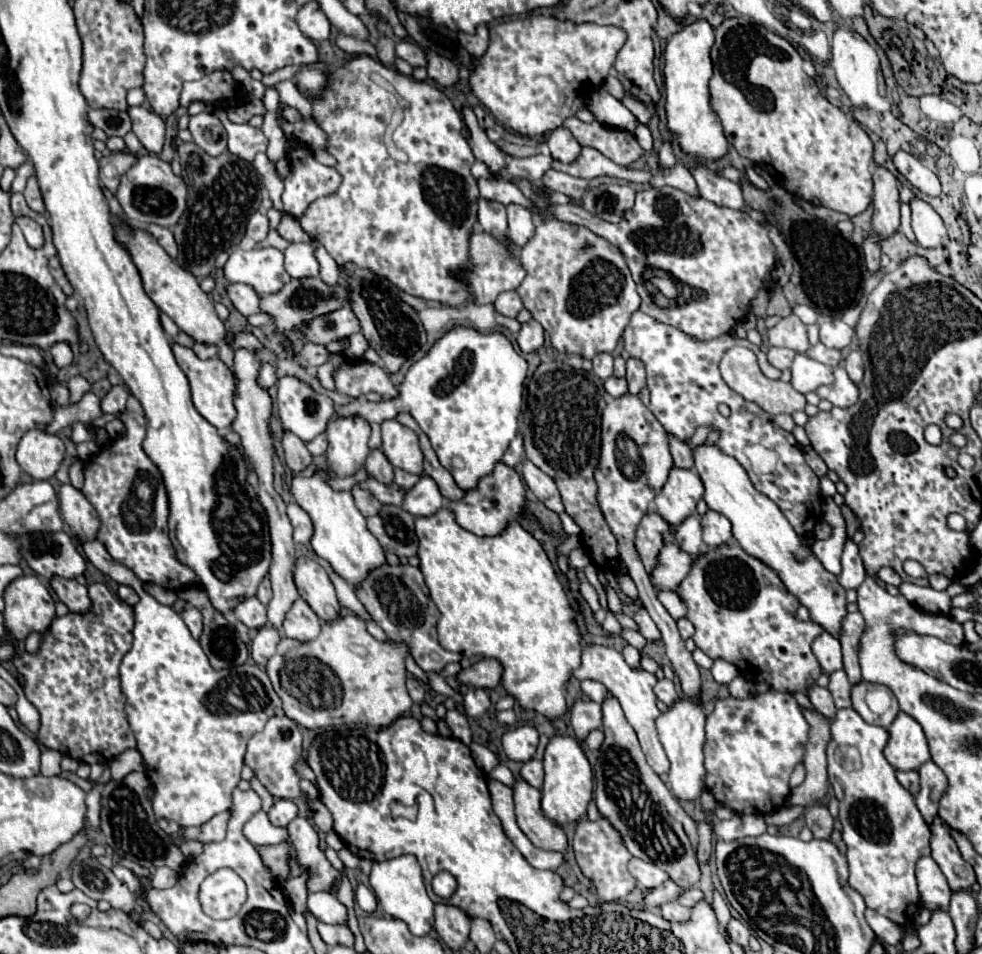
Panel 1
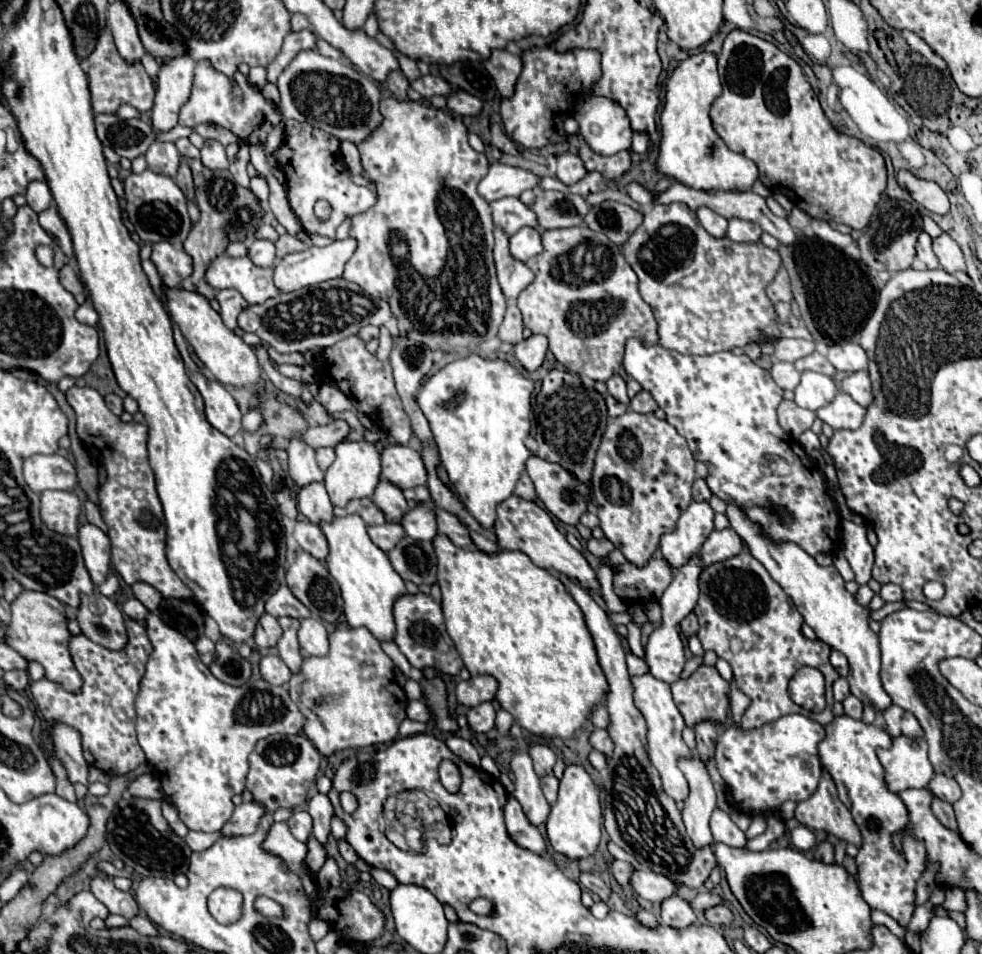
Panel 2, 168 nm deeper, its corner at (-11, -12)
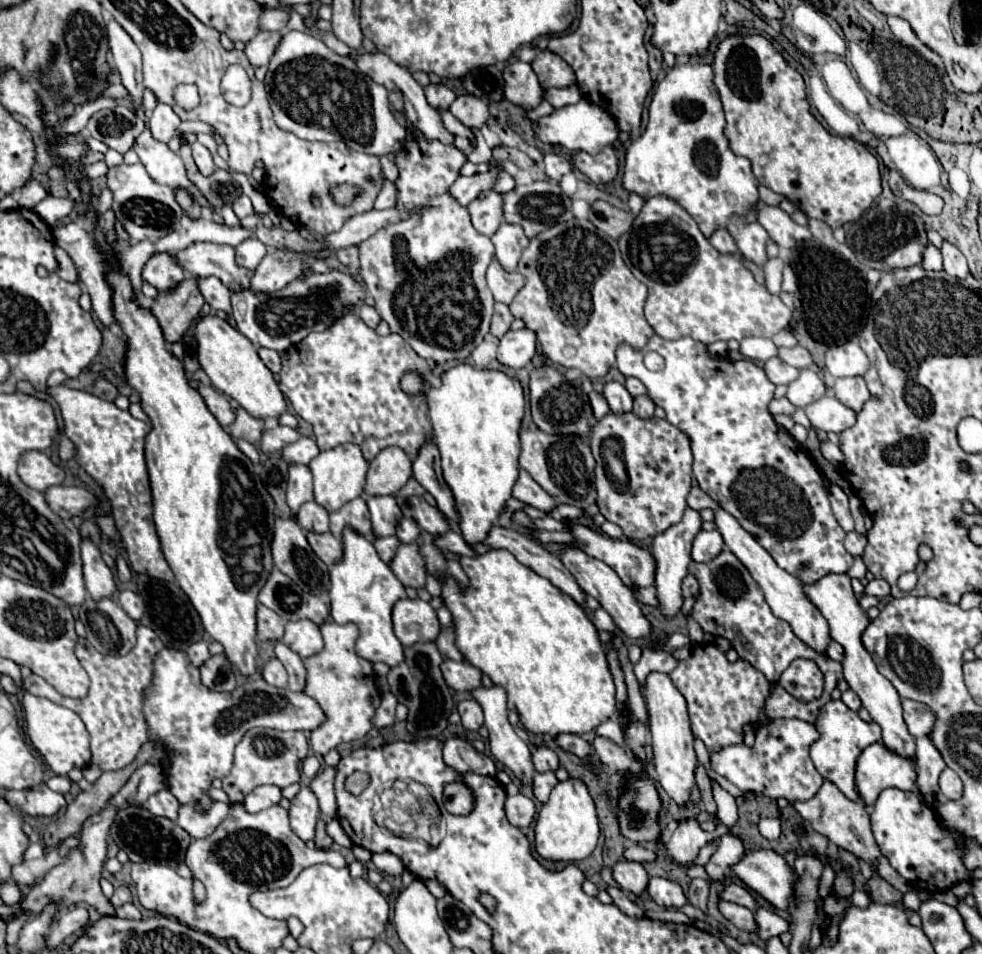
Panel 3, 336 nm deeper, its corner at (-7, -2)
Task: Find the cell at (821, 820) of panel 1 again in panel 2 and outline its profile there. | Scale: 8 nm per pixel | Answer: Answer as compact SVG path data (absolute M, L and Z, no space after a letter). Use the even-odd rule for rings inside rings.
M823 840L819 842L819 846L815 848L815 858L821 860L821 862L833 862L833 856L835 856L835 850L833 850L833 844Z

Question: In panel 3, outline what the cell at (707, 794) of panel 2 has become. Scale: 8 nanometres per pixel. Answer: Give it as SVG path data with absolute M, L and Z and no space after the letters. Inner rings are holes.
M695 820L681 822L679 828L671 834L671 838L665 840L665 850L667 850L667 860L691 868L697 860L699 850L721 836L730 833L731 828L723 825L719 826L714 832L705 832L699 828Z

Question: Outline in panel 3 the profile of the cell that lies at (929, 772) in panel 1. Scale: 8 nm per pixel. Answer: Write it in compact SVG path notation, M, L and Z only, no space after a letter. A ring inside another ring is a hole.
M945 768L941 772L941 776L939 776L939 792L949 800L959 800L963 796L963 782L951 768Z

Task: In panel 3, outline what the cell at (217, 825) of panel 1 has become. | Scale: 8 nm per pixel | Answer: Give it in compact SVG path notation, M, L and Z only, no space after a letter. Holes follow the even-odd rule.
M265 784L255 788L247 798L245 798L245 808L249 808L249 812L259 812L265 808L271 808L275 804L281 802L281 788L273 786L273 784Z

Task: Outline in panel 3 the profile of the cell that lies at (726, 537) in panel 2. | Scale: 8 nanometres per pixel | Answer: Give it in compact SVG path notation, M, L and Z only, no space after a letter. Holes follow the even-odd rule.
M717 530L711 532L699 532L693 540L693 550L691 556L695 562L709 562L715 556L719 556L719 552L723 550L723 540L721 534Z

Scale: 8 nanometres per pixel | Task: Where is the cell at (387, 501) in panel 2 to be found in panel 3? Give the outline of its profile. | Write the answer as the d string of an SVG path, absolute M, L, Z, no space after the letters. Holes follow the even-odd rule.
M375 496L369 500L365 498L369 512L371 512L371 538L383 538L395 534L395 528L401 520L401 510L393 496Z

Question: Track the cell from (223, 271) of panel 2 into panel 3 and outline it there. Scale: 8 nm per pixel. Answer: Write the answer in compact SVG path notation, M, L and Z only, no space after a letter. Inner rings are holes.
M199 242L173 252L187 276L215 276L233 292L249 288L253 272L235 264L235 248L227 244Z

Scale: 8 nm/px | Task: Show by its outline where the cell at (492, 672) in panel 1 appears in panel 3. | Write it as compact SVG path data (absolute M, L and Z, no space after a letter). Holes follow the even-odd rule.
M443 660L441 664L443 678L449 688L453 690L473 690L477 684L481 684L481 670L471 666L469 662L453 662L453 660Z

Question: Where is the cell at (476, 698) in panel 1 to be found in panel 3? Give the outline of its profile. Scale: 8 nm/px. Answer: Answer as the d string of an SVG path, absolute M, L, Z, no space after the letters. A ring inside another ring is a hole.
M475 700L459 702L459 714L461 714L461 724L467 730L477 732L483 726L483 712L481 712L481 706Z

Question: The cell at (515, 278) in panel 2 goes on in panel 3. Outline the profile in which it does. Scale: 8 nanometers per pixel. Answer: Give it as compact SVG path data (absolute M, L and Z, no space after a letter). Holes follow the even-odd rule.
M497 260L491 262L489 270L487 270L487 286L493 292L495 302L503 302L509 304L515 294L523 288L525 278L519 272L501 272L501 266L497 264Z

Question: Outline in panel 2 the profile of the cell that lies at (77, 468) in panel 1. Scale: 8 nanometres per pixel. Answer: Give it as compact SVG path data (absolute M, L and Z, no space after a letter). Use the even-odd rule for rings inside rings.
M85 498L85 502L83 502L83 508L85 508L85 516L87 516L87 520L89 520L91 524L99 526L99 528L105 532L105 522L101 520L101 514L99 514L99 508L97 508L97 504L95 504L95 502L91 502L89 498Z

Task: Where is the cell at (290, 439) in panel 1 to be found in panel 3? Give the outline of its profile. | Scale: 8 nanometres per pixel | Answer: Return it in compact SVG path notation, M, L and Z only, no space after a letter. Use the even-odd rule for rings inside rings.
M309 502L301 506L301 512L297 514L297 524L305 532L323 534L329 532L329 514L317 502Z

